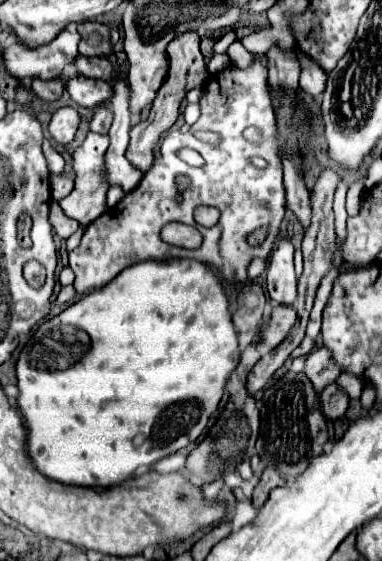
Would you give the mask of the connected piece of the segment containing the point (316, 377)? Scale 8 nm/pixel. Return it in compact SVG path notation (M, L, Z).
M322 346L316 352L308 354L304 372L306 376L310 376L314 388L318 388L318 394L320 394L326 384L334 382L342 374L342 366L336 364L336 360L332 358L332 352L326 346Z

